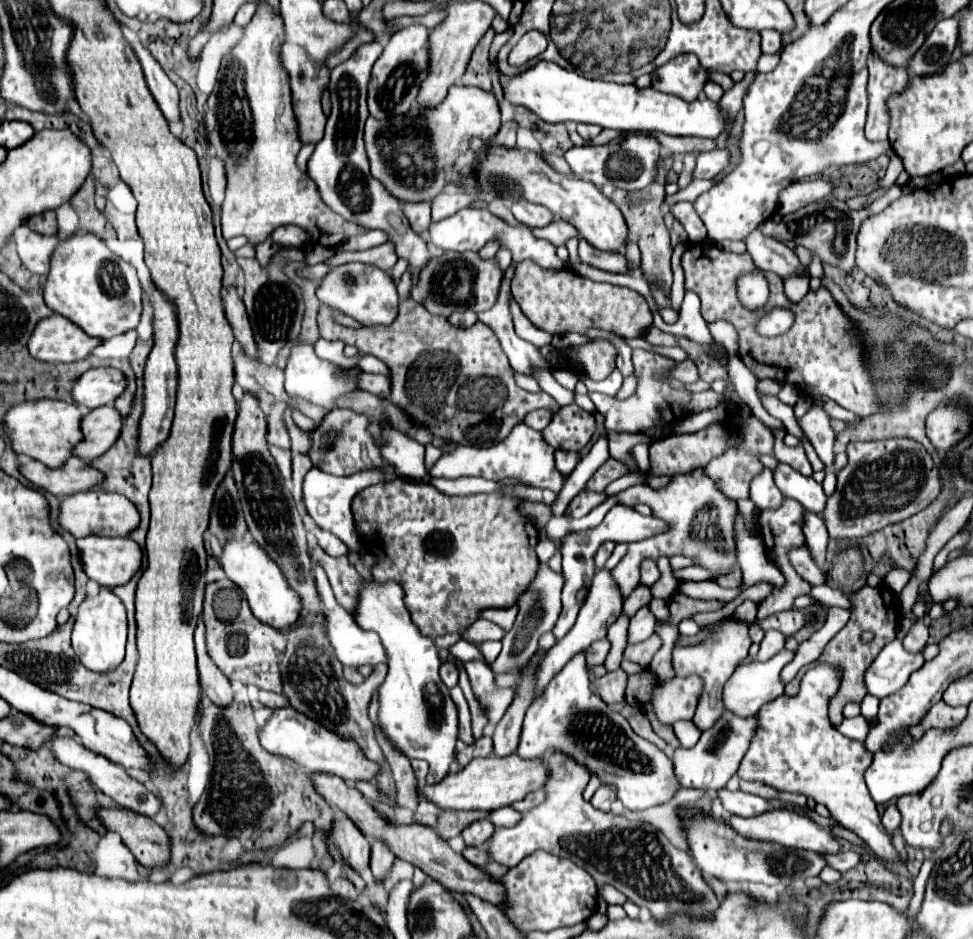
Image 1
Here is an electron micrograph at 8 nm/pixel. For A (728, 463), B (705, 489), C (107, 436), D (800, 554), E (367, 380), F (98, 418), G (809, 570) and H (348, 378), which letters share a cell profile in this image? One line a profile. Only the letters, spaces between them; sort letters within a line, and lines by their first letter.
A
B
C F
D G
E
H

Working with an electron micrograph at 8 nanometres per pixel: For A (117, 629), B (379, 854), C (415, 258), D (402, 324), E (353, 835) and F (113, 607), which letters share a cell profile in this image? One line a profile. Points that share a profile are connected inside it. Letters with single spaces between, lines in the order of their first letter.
A F
B
C
D
E

